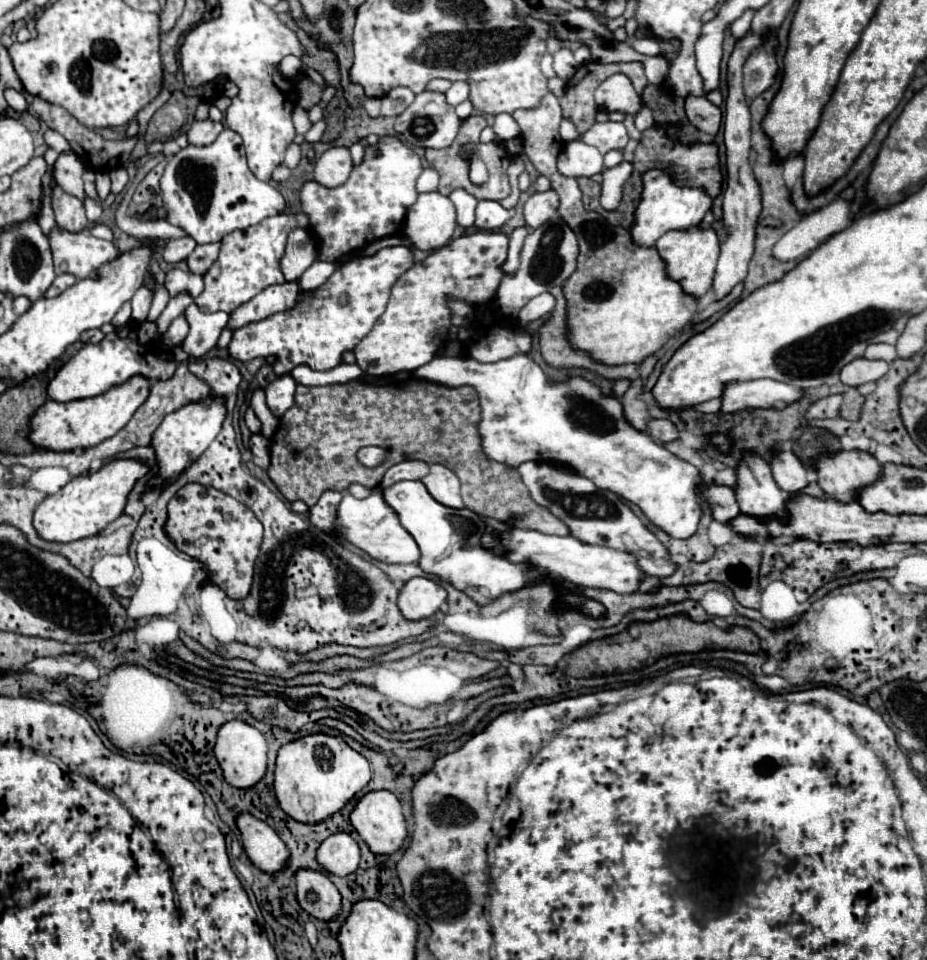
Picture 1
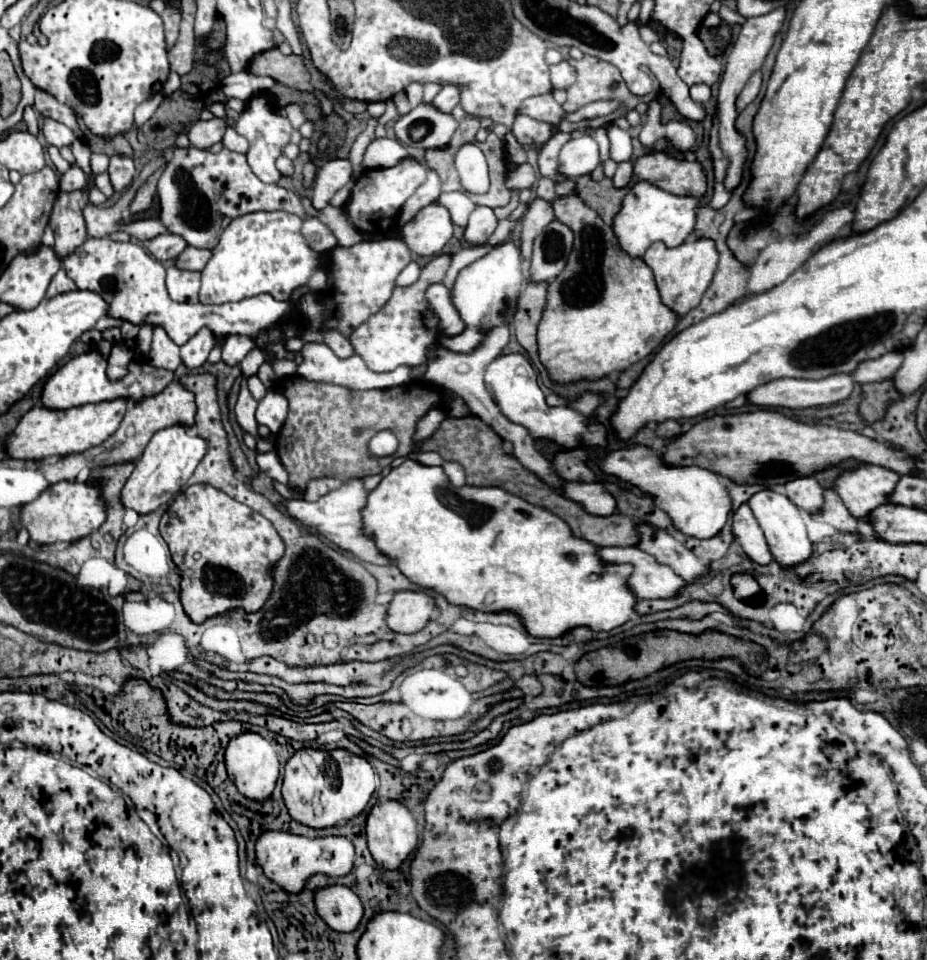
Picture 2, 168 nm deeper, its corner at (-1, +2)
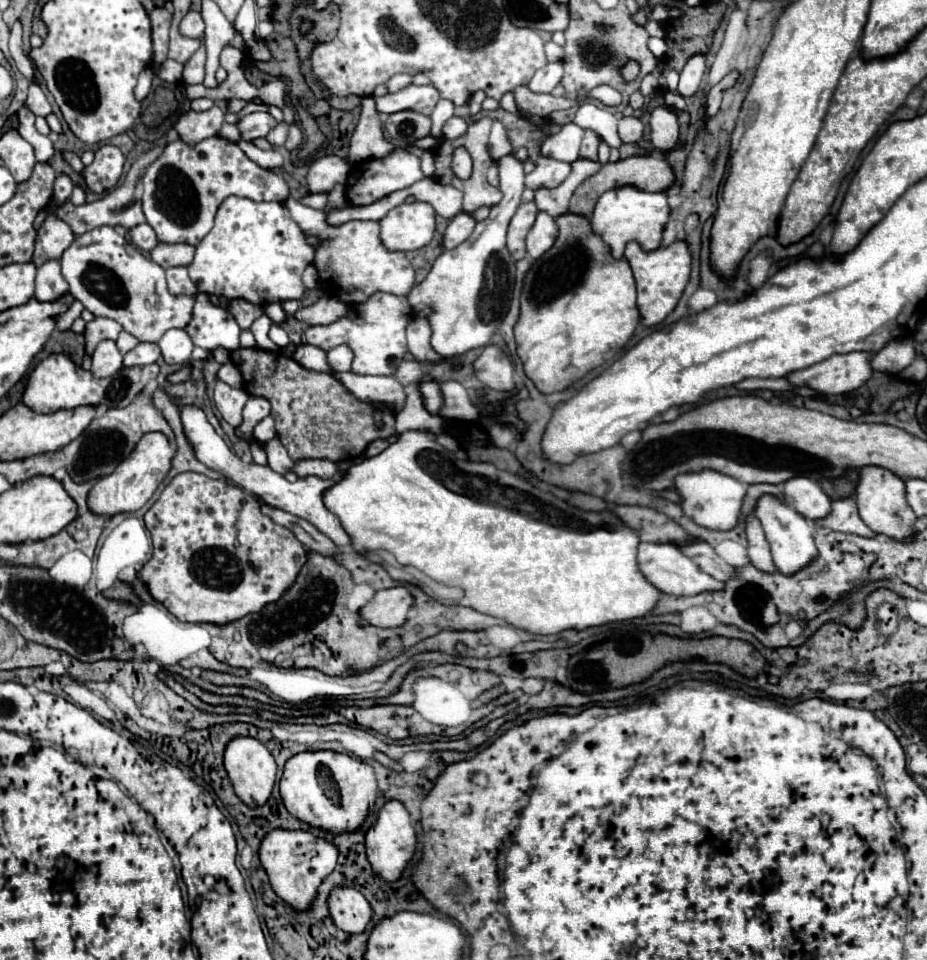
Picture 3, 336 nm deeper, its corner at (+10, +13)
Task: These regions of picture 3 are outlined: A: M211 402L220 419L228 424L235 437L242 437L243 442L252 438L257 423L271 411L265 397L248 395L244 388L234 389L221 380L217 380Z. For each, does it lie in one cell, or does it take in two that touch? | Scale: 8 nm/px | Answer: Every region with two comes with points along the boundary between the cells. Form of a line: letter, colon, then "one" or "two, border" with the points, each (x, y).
A: two, border (248, 395), (241, 409), (242, 420), (238, 426), (231, 429)

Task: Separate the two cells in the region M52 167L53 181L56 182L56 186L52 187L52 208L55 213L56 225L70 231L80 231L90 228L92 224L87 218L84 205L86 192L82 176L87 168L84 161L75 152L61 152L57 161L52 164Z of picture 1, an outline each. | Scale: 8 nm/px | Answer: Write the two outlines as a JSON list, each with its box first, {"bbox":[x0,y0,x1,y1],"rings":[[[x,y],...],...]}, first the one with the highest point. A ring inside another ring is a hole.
[{"bbox":[52,152,87,201],"rings":[[[61,152],[57,161],[52,164],[53,181],[66,194],[76,196],[80,201],[86,200],[86,192],[84,190],[84,180],[82,178],[87,168],[84,161],[80,159],[75,152]]]},{"bbox":[52,186,91,231],"rings":[[[59,186],[52,187],[52,208],[56,225],[70,231],[80,231],[91,227],[87,218],[84,201],[72,194],[66,194]]]}]

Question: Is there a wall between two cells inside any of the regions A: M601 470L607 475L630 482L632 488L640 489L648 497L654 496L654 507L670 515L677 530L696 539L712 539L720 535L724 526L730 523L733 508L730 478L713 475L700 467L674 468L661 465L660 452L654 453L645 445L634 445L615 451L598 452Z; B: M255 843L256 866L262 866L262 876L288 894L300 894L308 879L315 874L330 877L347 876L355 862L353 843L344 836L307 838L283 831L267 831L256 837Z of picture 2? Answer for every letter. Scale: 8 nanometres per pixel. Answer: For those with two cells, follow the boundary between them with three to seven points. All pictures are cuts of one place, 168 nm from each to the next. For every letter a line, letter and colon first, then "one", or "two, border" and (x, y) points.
A: one
B: one

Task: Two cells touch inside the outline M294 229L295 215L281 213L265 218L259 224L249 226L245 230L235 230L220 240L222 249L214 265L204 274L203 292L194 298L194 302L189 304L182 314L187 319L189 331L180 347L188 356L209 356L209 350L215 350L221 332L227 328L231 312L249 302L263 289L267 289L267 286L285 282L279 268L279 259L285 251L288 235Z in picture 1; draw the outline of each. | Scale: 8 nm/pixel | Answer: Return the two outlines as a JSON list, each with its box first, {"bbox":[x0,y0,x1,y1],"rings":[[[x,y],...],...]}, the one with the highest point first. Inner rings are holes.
[{"bbox":[194,213,296,312],"rings":[[[285,213],[265,218],[259,224],[245,230],[235,230],[220,240],[222,249],[211,269],[204,274],[204,290],[194,298],[202,312],[234,312],[239,306],[249,302],[263,289],[272,284],[285,282],[279,268],[279,259],[285,251],[286,240],[292,230],[296,229],[295,215]]]},{"bbox":[180,301,231,358],"rings":[[[194,301],[185,308],[182,315],[187,319],[189,331],[180,347],[192,358],[209,356],[209,350],[215,350],[221,332],[227,328],[231,313],[202,312]]]}]

